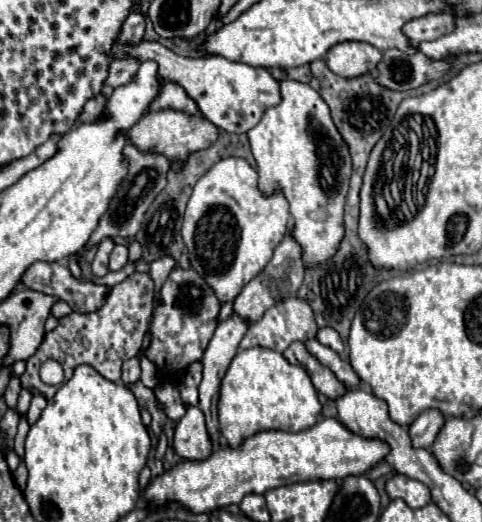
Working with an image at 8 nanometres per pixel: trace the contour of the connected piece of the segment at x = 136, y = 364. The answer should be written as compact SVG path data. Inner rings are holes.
M148 333L144 337L144 343L142 343L142 349L140 349L140 355L128 359L124 365L122 365L122 383L124 385L132 385L140 379L140 357L144 355L144 349L148 349Z

